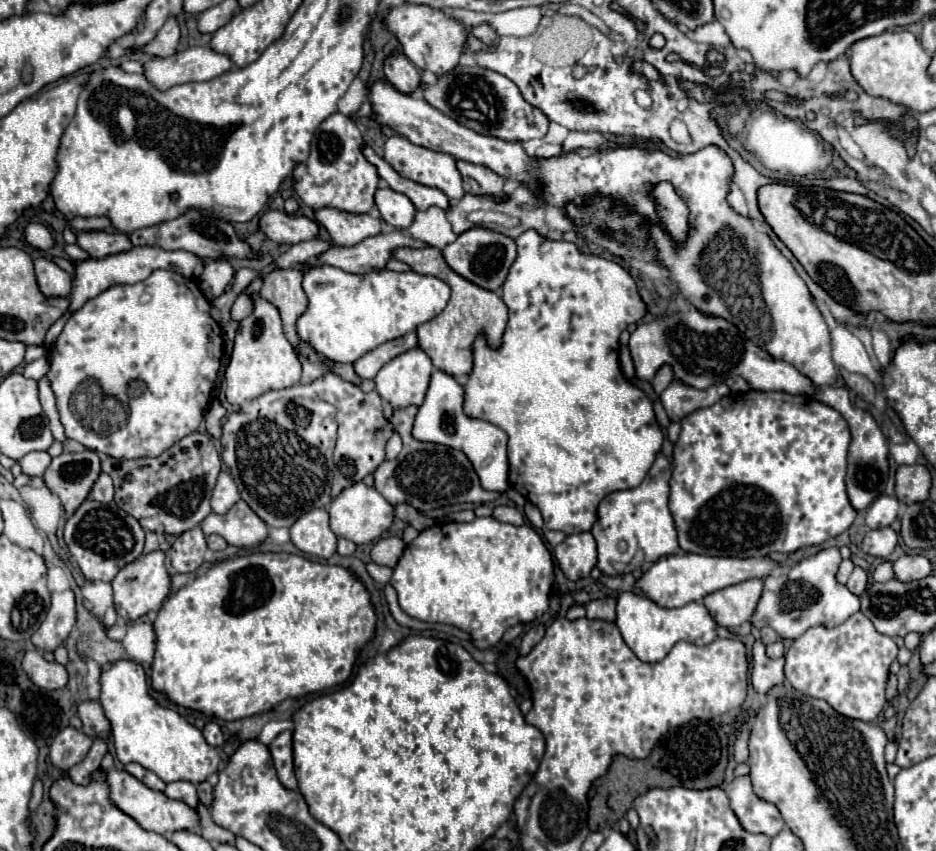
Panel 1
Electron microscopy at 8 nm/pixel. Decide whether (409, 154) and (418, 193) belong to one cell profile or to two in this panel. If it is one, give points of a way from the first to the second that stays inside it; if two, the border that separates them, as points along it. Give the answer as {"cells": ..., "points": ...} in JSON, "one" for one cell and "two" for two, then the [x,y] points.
{"cells":"two","points":[[383,157],[396,170],[398,175],[416,181],[416,183],[440,189],[450,198],[451,204]]}

